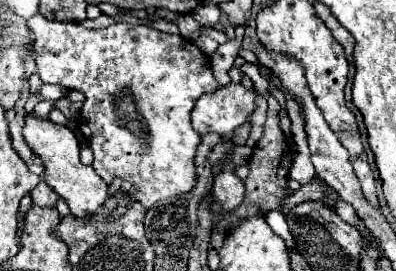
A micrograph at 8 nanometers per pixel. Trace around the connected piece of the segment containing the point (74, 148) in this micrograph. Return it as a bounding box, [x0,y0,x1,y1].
[22,115,110,219]

